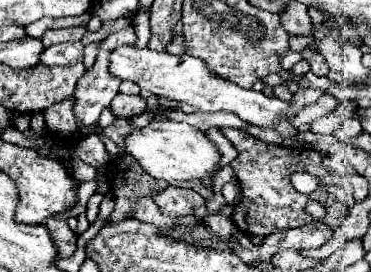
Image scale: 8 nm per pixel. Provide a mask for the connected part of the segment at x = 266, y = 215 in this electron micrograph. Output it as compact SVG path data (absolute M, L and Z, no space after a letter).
M224 128L224 136L234 144L234 148L238 150L238 156L232 160L232 168L236 172L236 178L242 186L242 198L236 206L234 212L234 222L242 232L254 234L254 236L268 236L274 230L284 230L284 228L300 228L304 224L308 224L308 216L304 212L306 202L310 200L320 200L326 204L326 208L330 210L338 210L338 220L326 220L328 218L328 210L324 214L322 222L334 222L330 226L340 226L346 212L348 212L348 204L338 202L336 198L332 198L326 188L318 188L314 194L300 194L298 190L294 190L290 176L294 172L308 172L308 170L320 170L316 166L320 166L320 160L324 154L318 150L304 150L304 148L284 148L284 146L276 146L276 144L268 144L262 142L254 136L250 136L244 130L236 130L236 128Z

